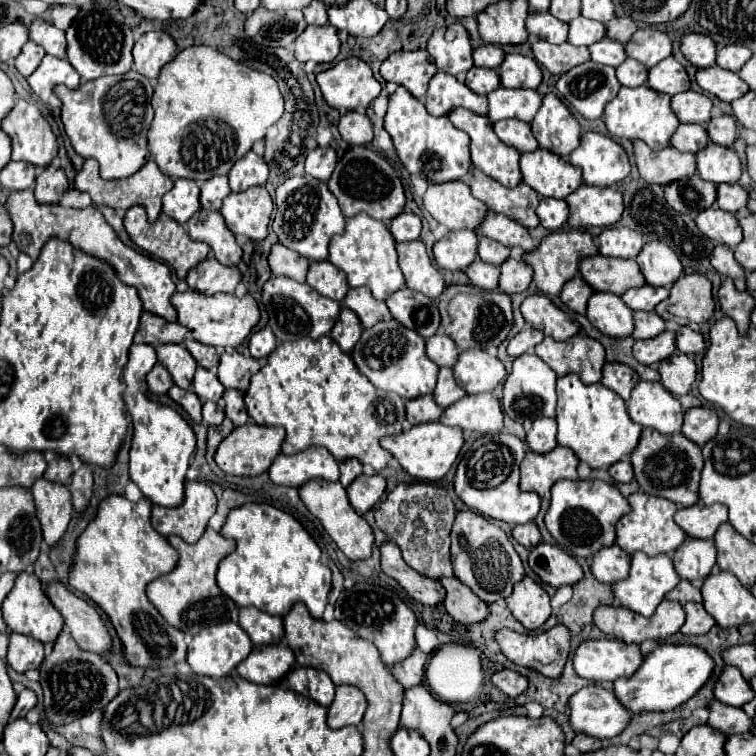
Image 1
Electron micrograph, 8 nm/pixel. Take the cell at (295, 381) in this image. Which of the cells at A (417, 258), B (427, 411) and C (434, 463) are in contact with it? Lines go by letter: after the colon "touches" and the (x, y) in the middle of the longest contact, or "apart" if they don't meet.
A: apart
B: touches (405, 412)
C: touches (387, 435)

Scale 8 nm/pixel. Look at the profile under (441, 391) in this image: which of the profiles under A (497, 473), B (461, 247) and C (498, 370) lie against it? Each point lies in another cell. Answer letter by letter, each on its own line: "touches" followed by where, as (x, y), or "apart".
A: apart
B: apart
C: touches (457, 381)

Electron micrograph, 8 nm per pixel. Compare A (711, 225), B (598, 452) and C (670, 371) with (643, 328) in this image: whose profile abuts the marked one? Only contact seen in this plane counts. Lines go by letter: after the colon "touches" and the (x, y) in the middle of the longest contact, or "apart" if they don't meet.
A: apart
B: apart
C: apart

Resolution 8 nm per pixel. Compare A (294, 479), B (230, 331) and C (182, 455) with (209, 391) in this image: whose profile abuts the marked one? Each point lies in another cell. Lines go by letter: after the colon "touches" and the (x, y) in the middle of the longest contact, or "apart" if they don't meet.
A: apart
B: apart
C: apart

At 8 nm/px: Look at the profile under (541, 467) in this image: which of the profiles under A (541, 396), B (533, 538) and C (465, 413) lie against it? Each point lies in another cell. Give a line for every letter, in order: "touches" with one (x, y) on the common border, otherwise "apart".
A: apart
B: apart
C: apart

